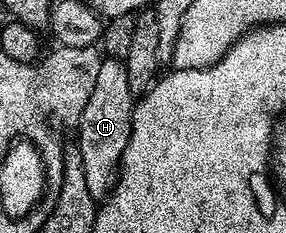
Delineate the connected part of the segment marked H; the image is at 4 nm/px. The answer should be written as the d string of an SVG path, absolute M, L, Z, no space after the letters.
M111 57L101 58L94 90L90 92L90 101L86 101L86 109L80 114L80 128L76 131L76 139L80 142L78 150L86 173L86 187L98 201L107 199L120 179L120 162L132 132L133 106L130 77L126 77L123 62Z

